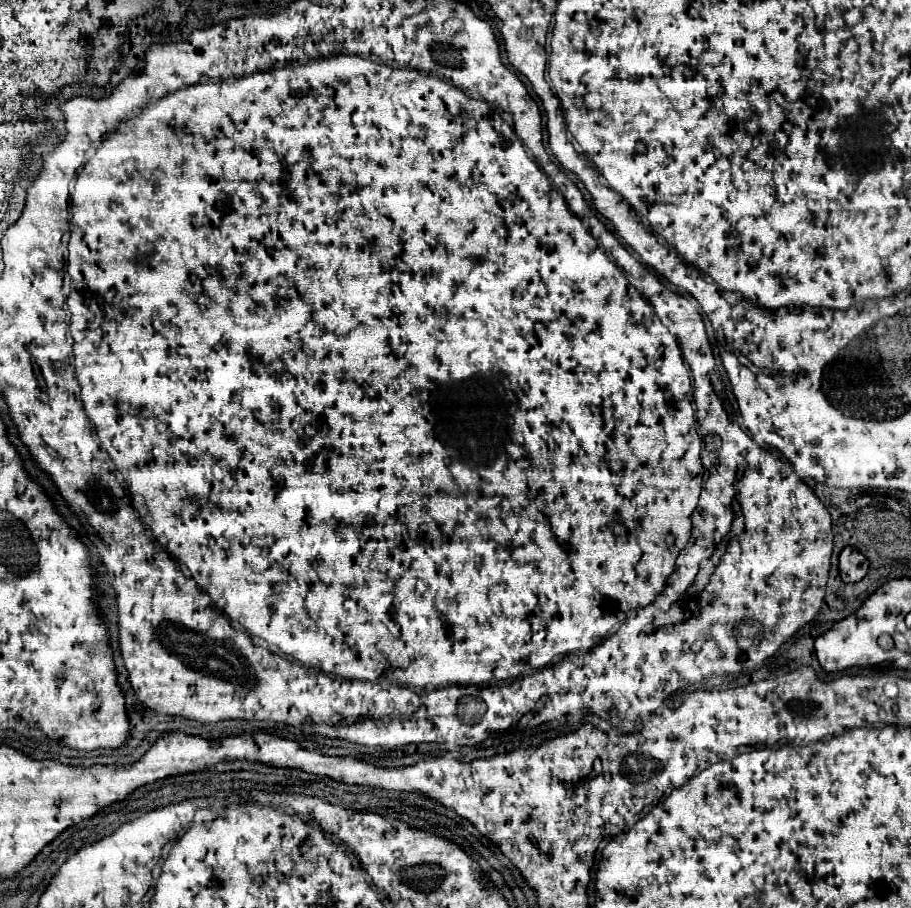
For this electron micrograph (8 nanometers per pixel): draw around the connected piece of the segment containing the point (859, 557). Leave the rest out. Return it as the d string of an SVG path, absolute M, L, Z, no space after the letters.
M845 547L839 555L839 575L845 583L857 583L861 581L869 571L869 561L867 557L855 549L855 547Z

